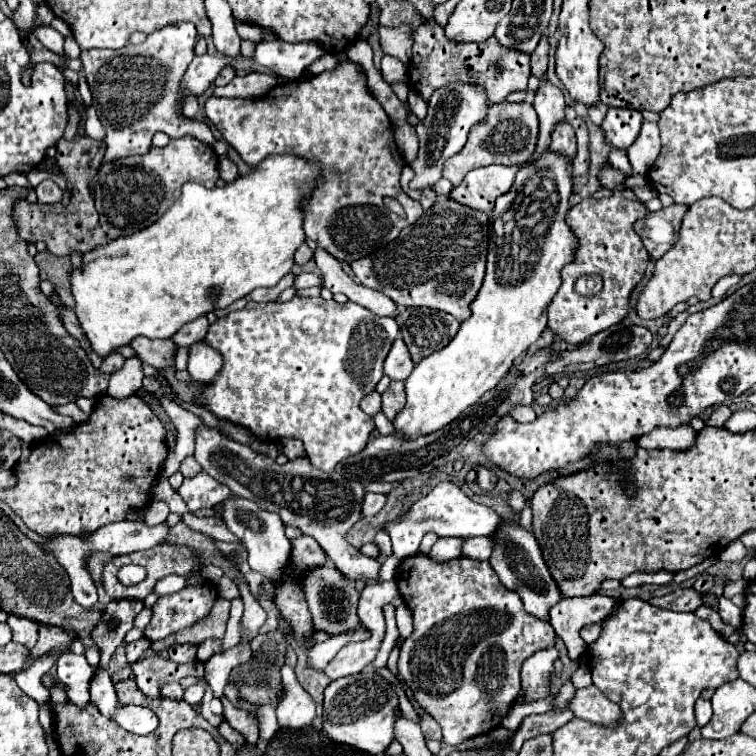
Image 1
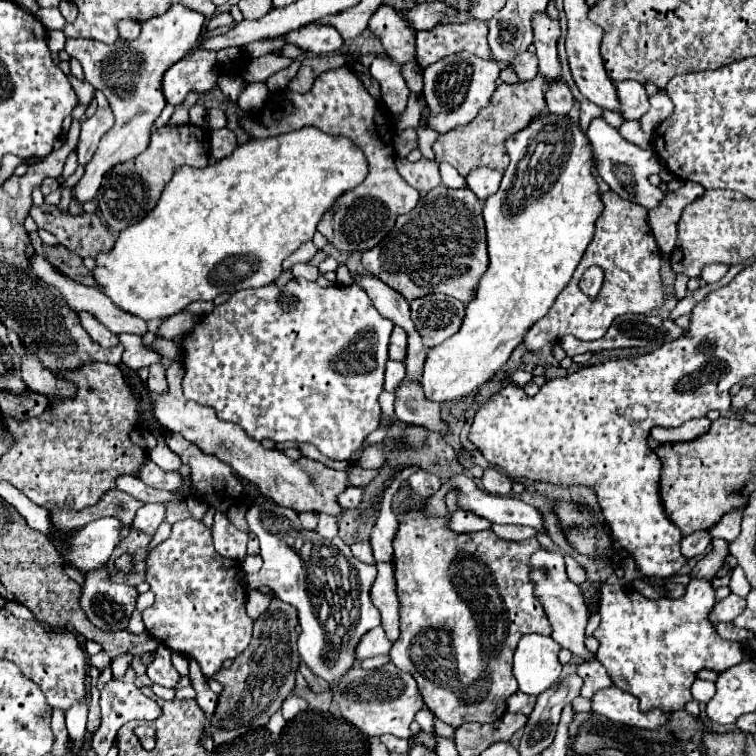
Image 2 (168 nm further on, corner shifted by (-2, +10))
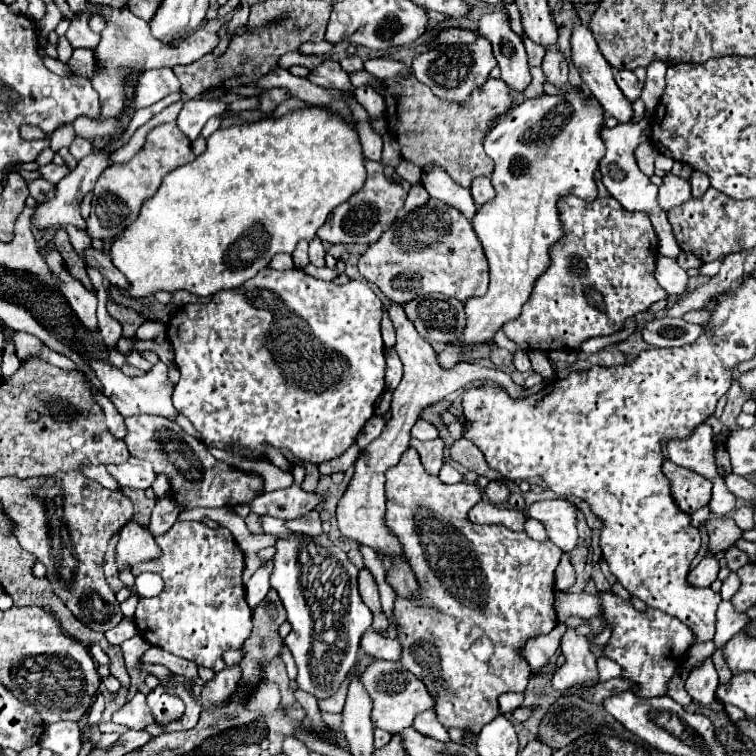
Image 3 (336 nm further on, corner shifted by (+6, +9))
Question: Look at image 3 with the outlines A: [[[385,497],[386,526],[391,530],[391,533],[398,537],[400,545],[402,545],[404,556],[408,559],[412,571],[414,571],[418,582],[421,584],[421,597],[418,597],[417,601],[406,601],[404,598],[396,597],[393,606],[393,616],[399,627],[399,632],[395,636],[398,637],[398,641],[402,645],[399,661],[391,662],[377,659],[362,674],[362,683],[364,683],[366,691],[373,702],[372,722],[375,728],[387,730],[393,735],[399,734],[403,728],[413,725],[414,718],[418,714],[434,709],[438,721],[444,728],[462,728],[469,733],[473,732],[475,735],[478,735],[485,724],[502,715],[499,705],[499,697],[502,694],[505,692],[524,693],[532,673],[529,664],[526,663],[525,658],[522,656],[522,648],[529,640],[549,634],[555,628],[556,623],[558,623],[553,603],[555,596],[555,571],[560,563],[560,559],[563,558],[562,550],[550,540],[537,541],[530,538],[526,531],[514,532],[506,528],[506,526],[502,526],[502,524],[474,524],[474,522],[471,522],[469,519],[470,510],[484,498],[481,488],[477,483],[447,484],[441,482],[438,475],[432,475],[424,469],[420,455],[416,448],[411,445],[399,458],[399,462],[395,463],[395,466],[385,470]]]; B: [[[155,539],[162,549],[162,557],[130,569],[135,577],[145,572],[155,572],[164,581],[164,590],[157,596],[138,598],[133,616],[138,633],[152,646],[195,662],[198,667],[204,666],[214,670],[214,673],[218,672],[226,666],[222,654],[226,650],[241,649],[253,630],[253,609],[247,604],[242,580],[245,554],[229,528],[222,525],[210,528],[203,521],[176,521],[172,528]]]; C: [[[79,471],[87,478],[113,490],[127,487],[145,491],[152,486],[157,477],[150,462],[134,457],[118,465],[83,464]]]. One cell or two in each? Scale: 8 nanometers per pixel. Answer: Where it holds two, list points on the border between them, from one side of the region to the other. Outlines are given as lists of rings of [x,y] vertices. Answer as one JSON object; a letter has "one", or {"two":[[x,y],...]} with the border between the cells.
{"A":{"two":[[398,661],[417,676],[427,687],[427,690],[433,696],[434,708]]},"B":"one","C":{"two":[[105,465],[105,469],[121,486]]}}

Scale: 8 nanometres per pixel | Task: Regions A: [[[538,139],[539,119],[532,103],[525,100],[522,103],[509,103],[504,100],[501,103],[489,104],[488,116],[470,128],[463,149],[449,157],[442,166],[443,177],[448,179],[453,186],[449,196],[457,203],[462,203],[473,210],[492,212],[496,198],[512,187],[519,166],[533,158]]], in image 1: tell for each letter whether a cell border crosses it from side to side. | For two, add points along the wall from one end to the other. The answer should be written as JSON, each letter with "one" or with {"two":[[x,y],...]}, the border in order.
{"A":{"two":[[518,166],[494,163],[472,168],[453,187]]}}

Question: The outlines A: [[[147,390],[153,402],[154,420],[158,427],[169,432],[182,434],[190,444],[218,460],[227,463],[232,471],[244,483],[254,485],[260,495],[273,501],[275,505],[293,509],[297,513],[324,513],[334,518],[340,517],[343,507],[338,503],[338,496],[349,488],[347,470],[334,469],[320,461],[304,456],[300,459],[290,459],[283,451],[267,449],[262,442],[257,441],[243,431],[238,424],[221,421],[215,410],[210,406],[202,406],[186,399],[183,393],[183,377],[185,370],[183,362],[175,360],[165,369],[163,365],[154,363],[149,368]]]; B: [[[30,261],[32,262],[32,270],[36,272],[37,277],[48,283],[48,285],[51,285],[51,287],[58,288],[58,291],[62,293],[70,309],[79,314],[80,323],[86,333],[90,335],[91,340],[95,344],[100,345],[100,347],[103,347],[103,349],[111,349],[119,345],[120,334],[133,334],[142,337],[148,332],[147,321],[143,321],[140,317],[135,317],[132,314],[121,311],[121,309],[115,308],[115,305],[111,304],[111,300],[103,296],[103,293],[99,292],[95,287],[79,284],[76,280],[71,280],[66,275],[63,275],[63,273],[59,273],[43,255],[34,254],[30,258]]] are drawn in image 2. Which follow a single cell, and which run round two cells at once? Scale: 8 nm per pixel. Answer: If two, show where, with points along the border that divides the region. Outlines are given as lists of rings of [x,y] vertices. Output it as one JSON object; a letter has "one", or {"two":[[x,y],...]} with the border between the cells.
{"A":{"two":[[167,369],[165,371],[168,385],[166,391],[159,394],[150,394]]},"B":{"two":[[78,313],[81,311],[89,312],[112,332],[119,335]]}}

